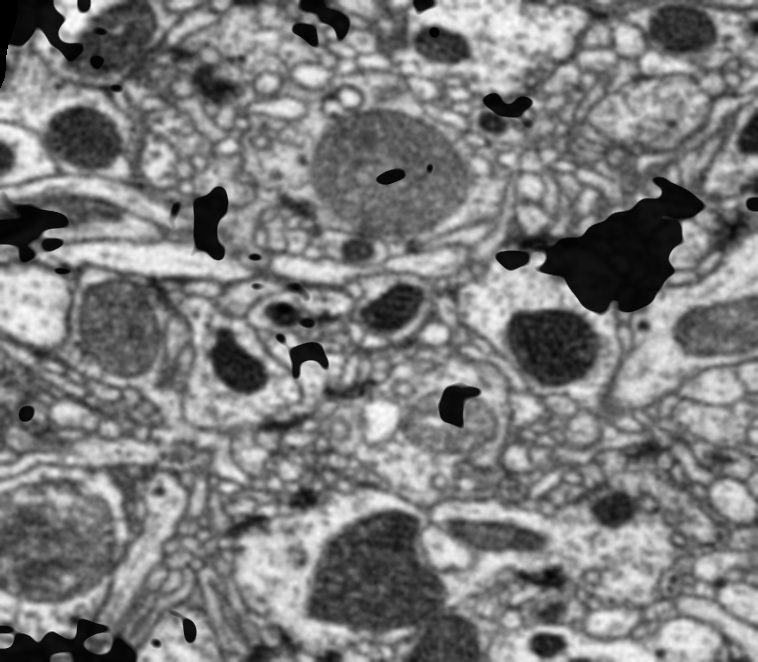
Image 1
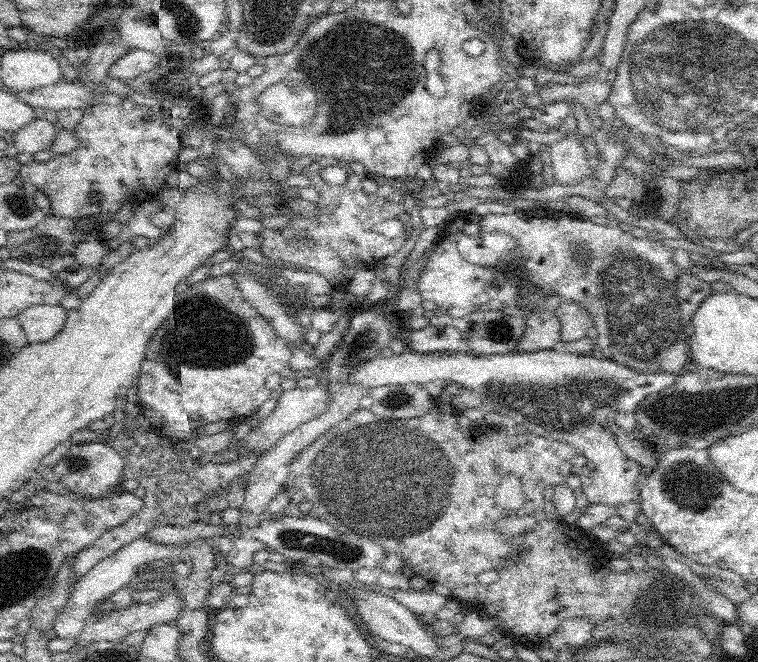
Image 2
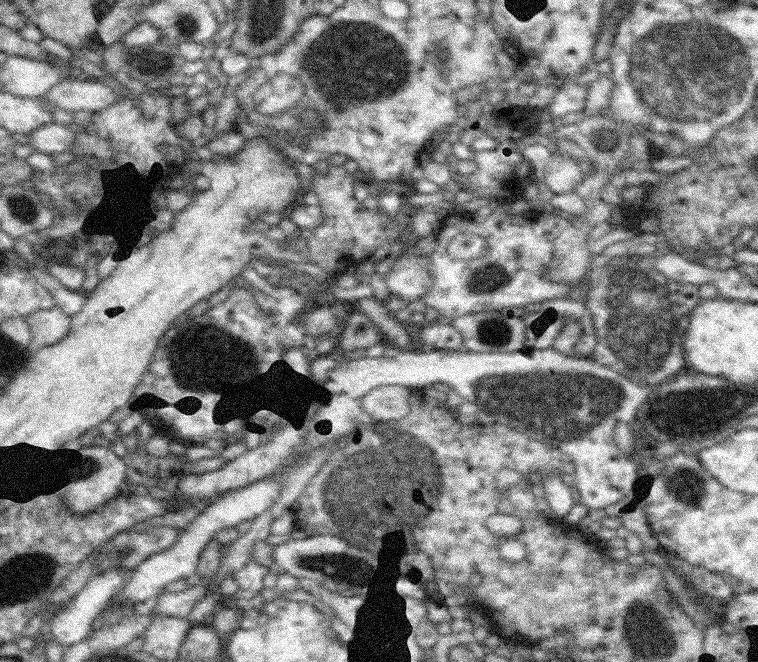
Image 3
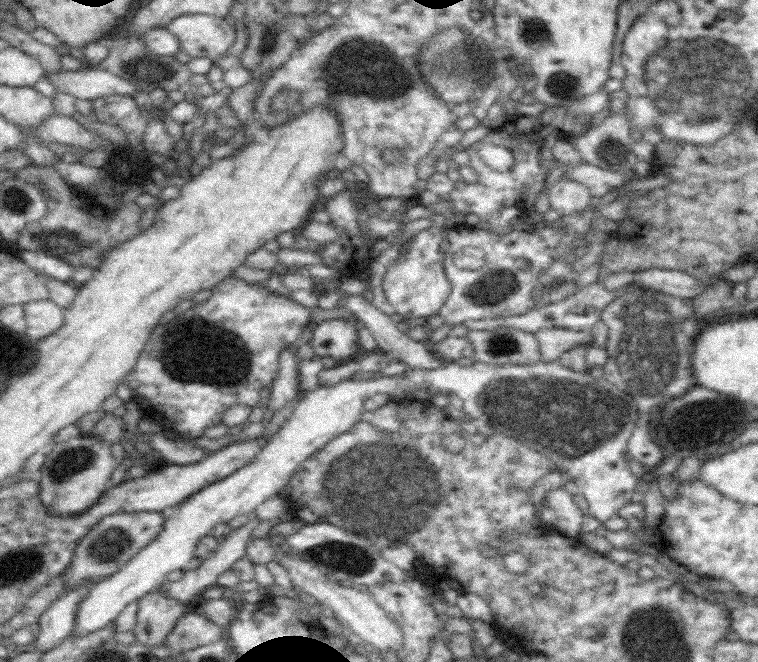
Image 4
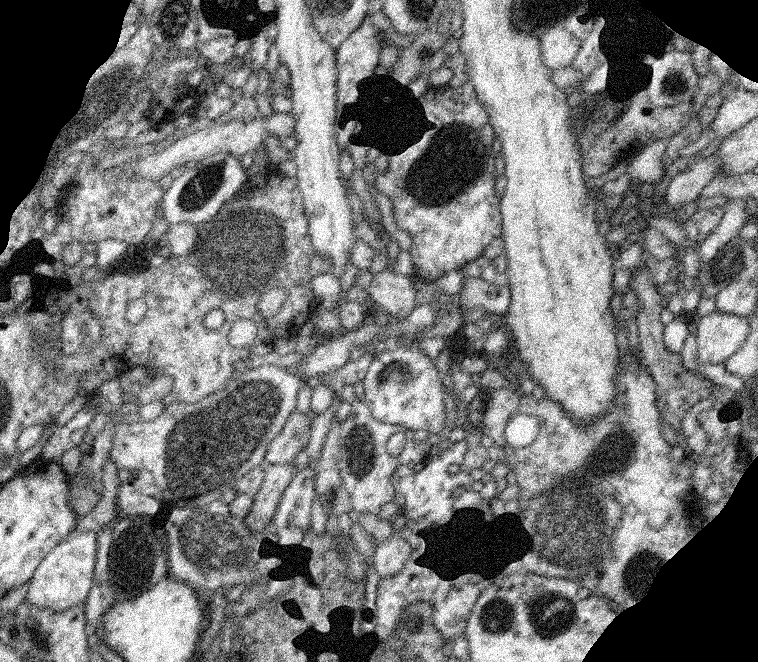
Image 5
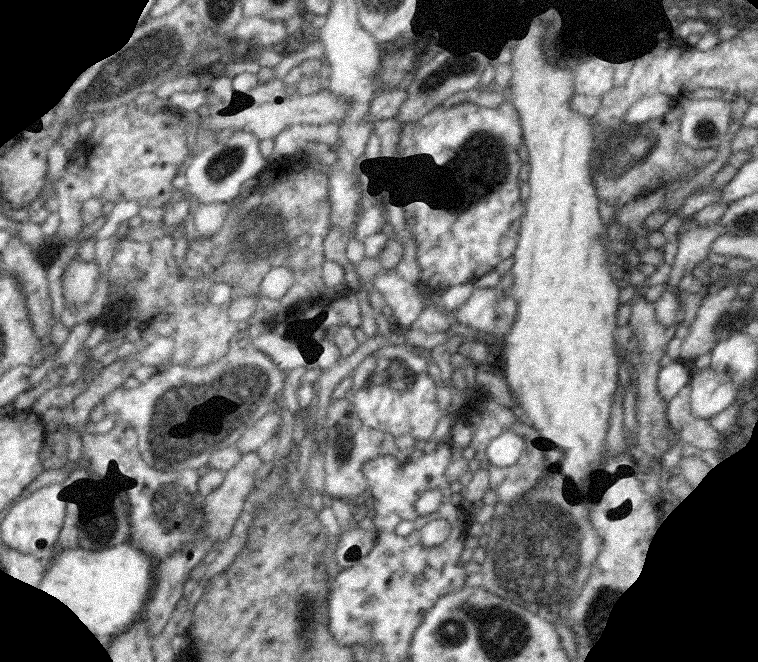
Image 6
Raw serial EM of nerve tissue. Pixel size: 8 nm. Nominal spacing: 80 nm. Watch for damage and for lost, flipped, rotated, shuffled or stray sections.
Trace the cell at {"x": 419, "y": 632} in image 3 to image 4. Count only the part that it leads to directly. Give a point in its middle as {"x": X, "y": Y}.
{"x": 411, "y": 603}

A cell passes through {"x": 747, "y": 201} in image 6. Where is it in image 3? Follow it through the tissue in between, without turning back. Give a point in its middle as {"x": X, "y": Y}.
{"x": 19, "y": 115}

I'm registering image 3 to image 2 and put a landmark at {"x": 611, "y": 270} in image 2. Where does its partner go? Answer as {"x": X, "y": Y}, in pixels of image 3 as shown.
{"x": 605, "y": 269}

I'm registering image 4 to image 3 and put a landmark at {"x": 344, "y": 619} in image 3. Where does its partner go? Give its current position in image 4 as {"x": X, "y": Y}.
{"x": 337, "y": 608}

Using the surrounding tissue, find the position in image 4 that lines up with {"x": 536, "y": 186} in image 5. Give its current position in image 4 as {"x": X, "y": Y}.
{"x": 174, "y": 270}

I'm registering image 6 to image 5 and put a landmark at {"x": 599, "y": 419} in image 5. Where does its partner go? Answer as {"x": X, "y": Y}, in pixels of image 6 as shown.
{"x": 583, "y": 451}

